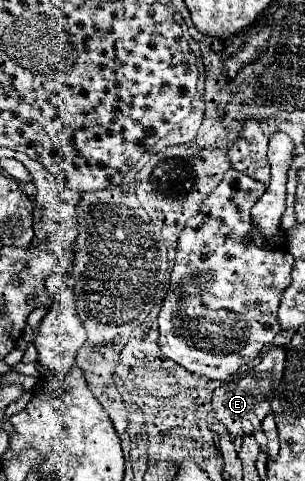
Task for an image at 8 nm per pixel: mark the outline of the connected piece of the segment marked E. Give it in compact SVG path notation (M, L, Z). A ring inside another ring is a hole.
M272 347L256 367L232 375L228 381L224 381L222 387L214 391L212 409L216 413L216 419L226 425L232 439L242 439L244 435L254 435L256 431L262 431L262 421L270 413L270 399L274 397L276 385L282 379L284 361L284 347Z

